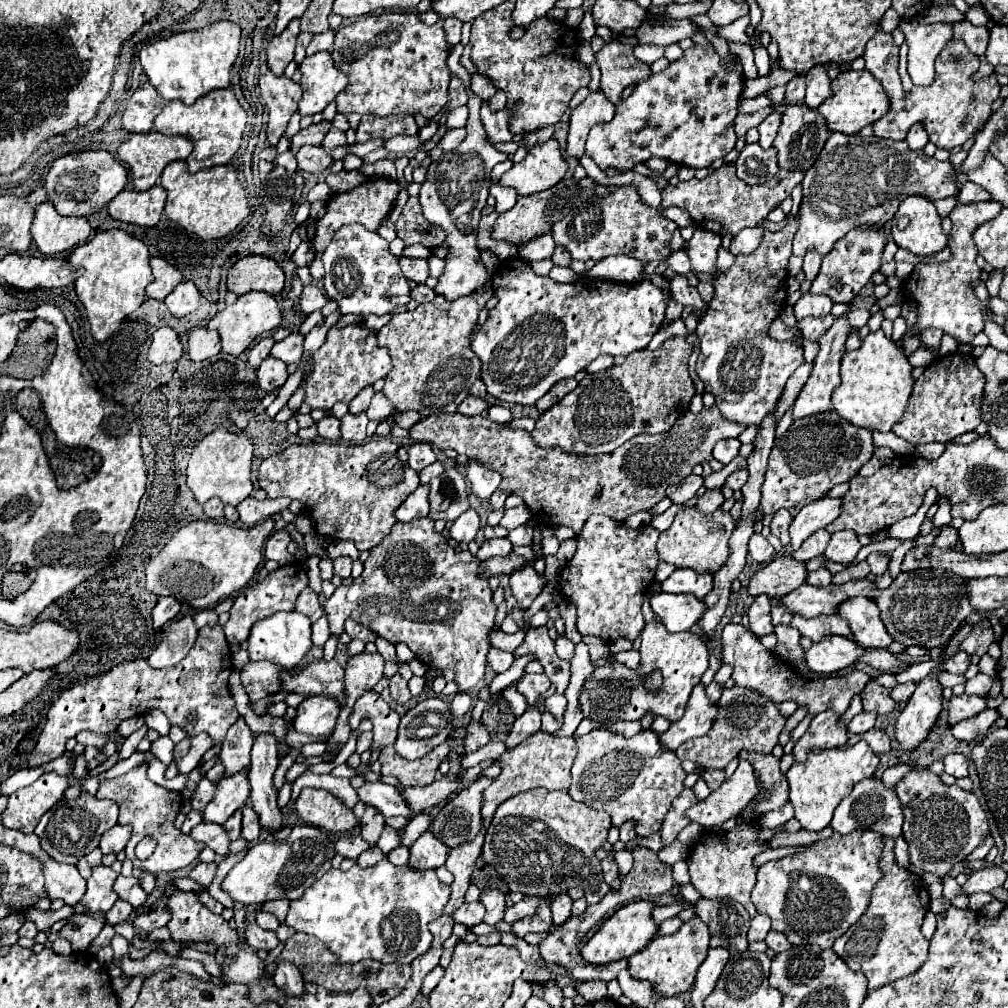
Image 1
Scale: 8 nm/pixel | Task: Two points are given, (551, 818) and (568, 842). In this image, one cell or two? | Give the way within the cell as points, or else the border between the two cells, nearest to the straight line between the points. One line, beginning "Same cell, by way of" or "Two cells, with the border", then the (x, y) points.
Same cell, by way of (563, 829)

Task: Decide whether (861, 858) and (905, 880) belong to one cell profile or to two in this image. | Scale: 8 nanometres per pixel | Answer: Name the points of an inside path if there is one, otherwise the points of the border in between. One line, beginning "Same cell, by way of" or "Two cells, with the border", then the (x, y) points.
Two cells, with the border (860, 919), (869, 906), (873, 887), (877, 885), (878, 878), (882, 876), (881, 870), (878, 868), (878, 862), (882, 853), (882, 836)

